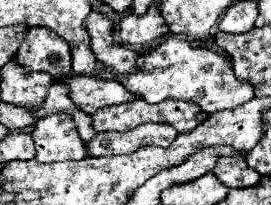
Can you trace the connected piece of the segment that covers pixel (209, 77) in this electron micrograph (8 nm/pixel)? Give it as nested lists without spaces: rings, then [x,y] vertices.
[[[165,40],[153,50],[143,54],[141,68],[127,76],[115,76],[109,70],[103,70],[99,78],[115,78],[129,92],[135,92],[147,102],[163,102],[163,100],[189,100],[197,104],[203,112],[211,114],[217,110],[227,110],[249,102],[255,96],[255,88],[247,80],[239,80],[233,72],[233,64],[219,52],[209,48],[193,48],[187,40]]]

